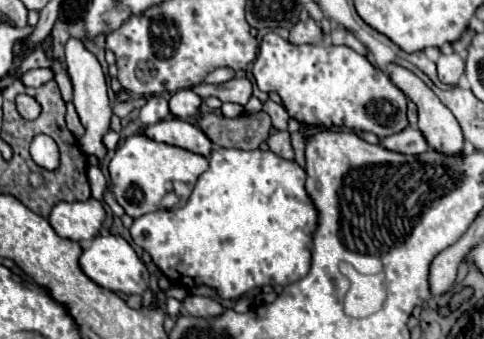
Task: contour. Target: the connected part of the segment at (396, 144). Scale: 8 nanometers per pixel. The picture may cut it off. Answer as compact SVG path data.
M404 129L396 135L390 135L390 137L384 137L380 141L380 145L388 151L396 151L396 153L408 153L408 155L420 155L428 149L426 145L426 139L424 135L418 131L418 129Z

